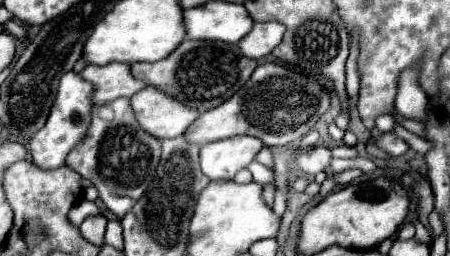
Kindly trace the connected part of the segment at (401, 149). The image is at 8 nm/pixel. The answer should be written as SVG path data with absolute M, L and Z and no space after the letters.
M387 132L387 134L383 134L381 138L375 138L375 140L377 140L379 146L381 146L381 140L383 140L383 150L385 150L389 156L403 156L403 154L409 150L409 144L403 142L401 138L397 138L397 136L391 134L391 132Z

